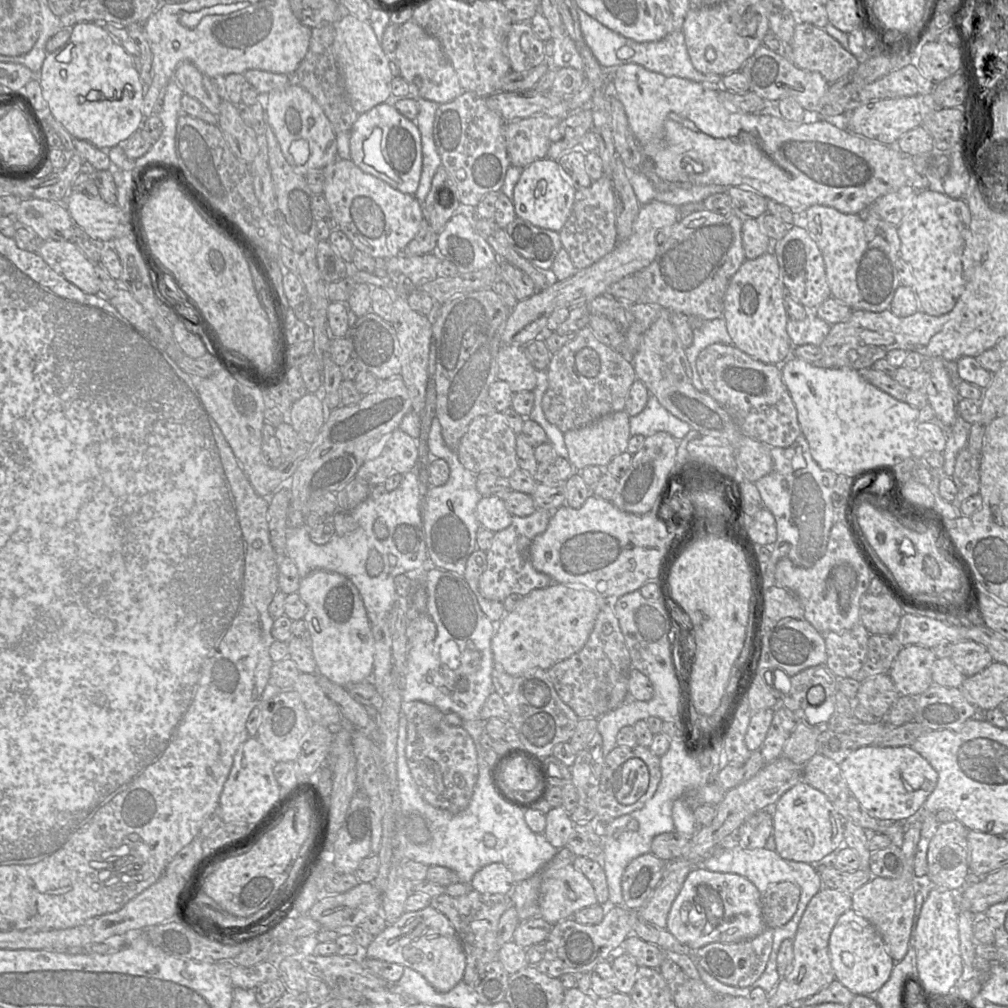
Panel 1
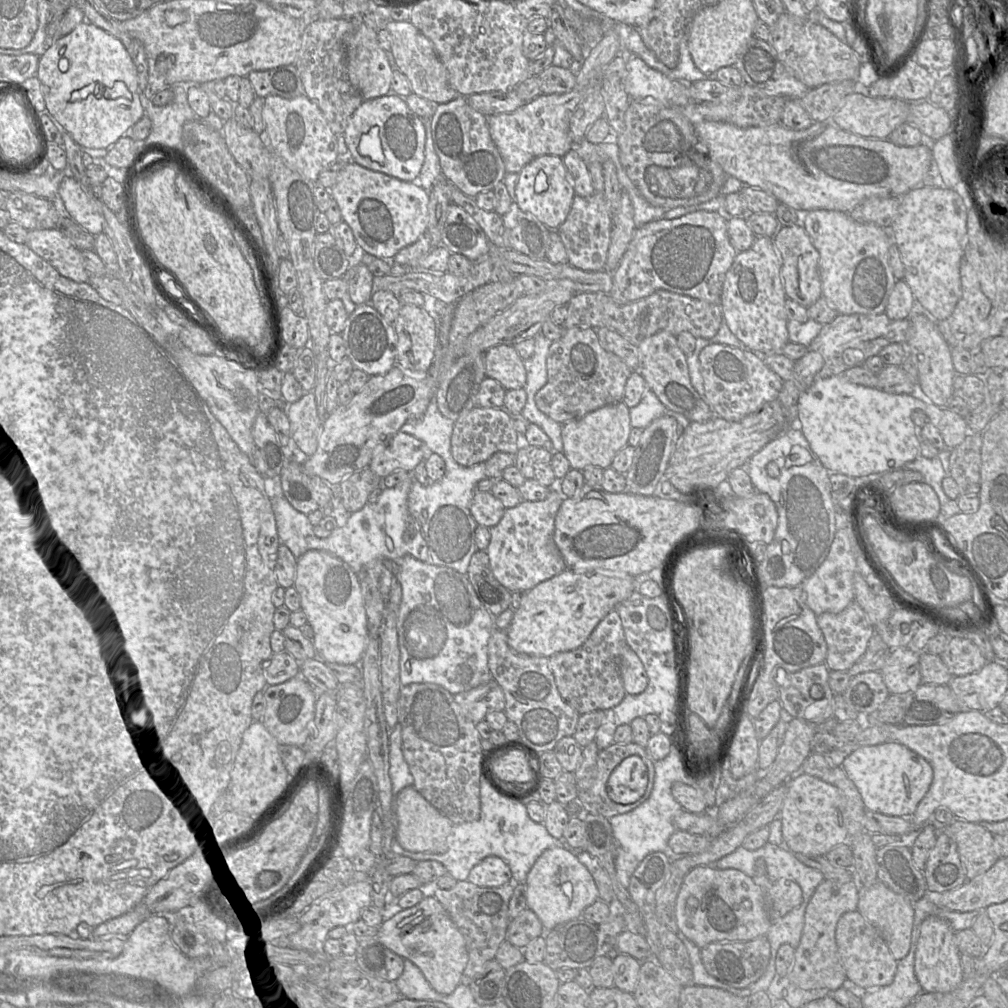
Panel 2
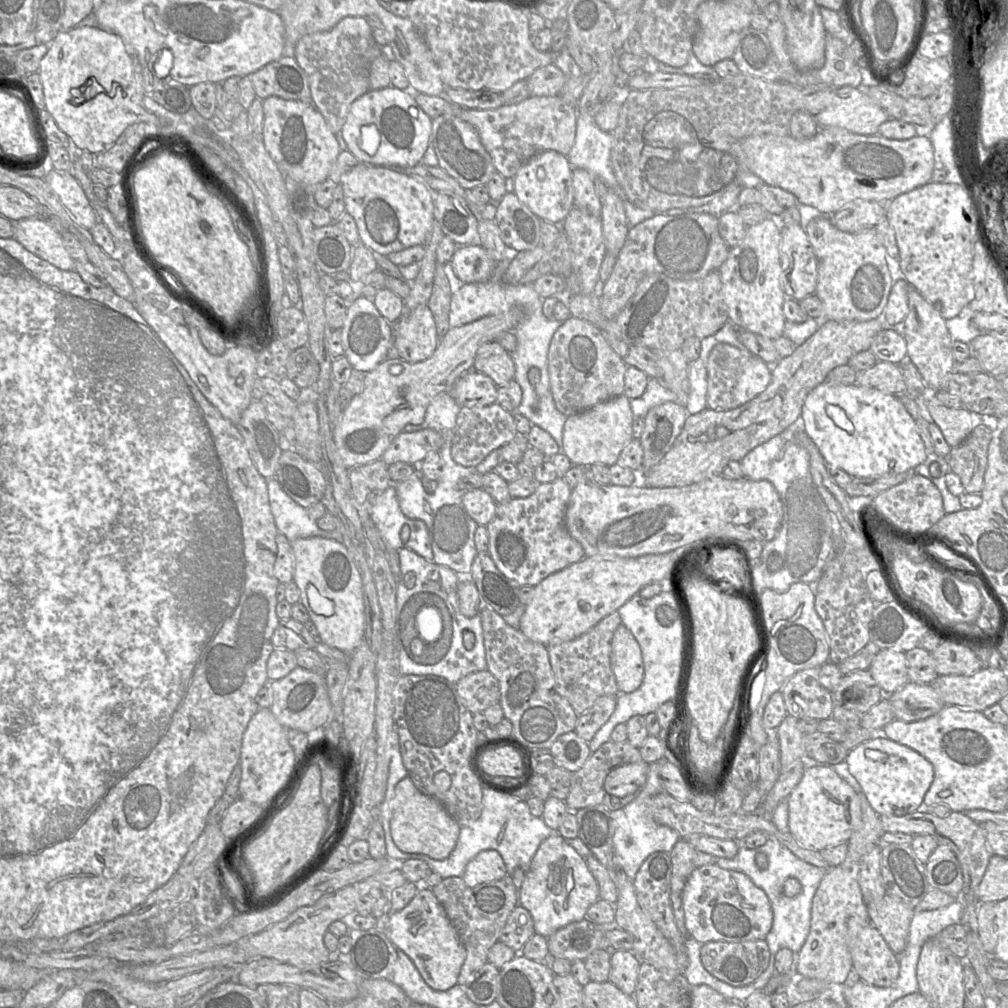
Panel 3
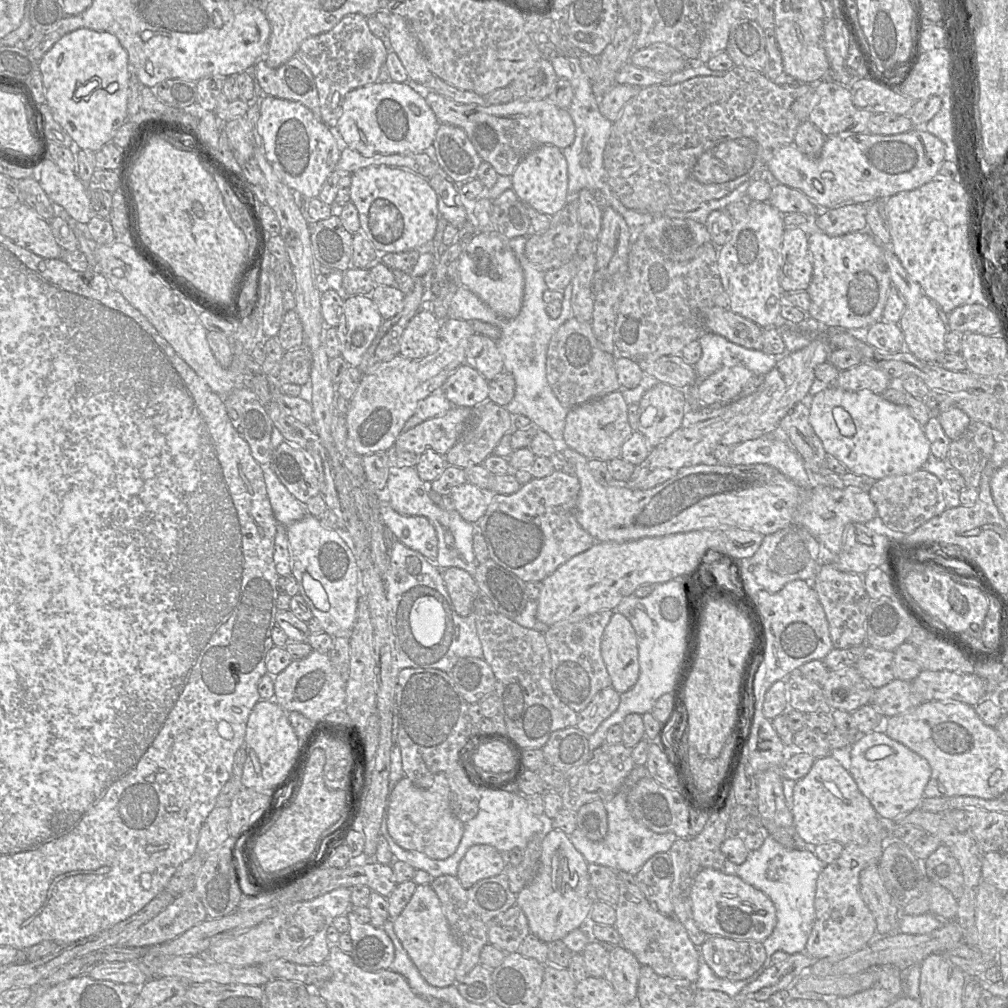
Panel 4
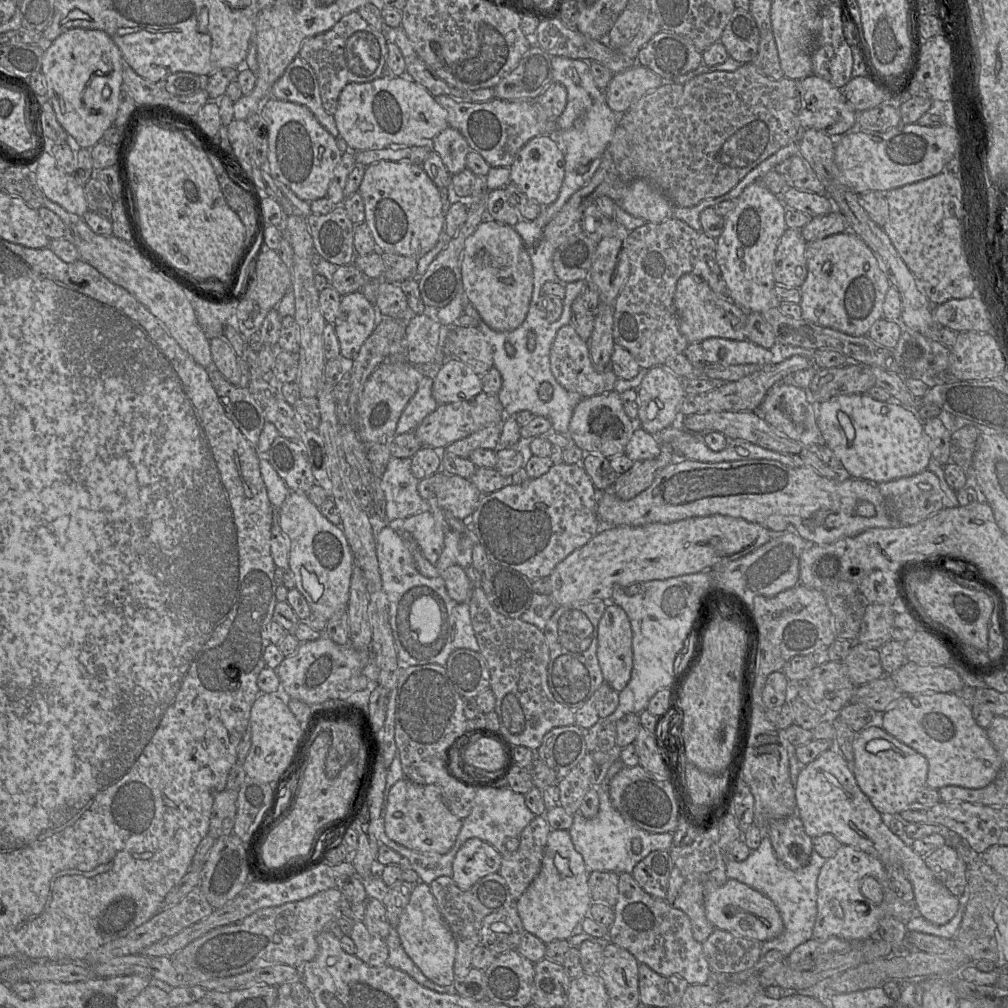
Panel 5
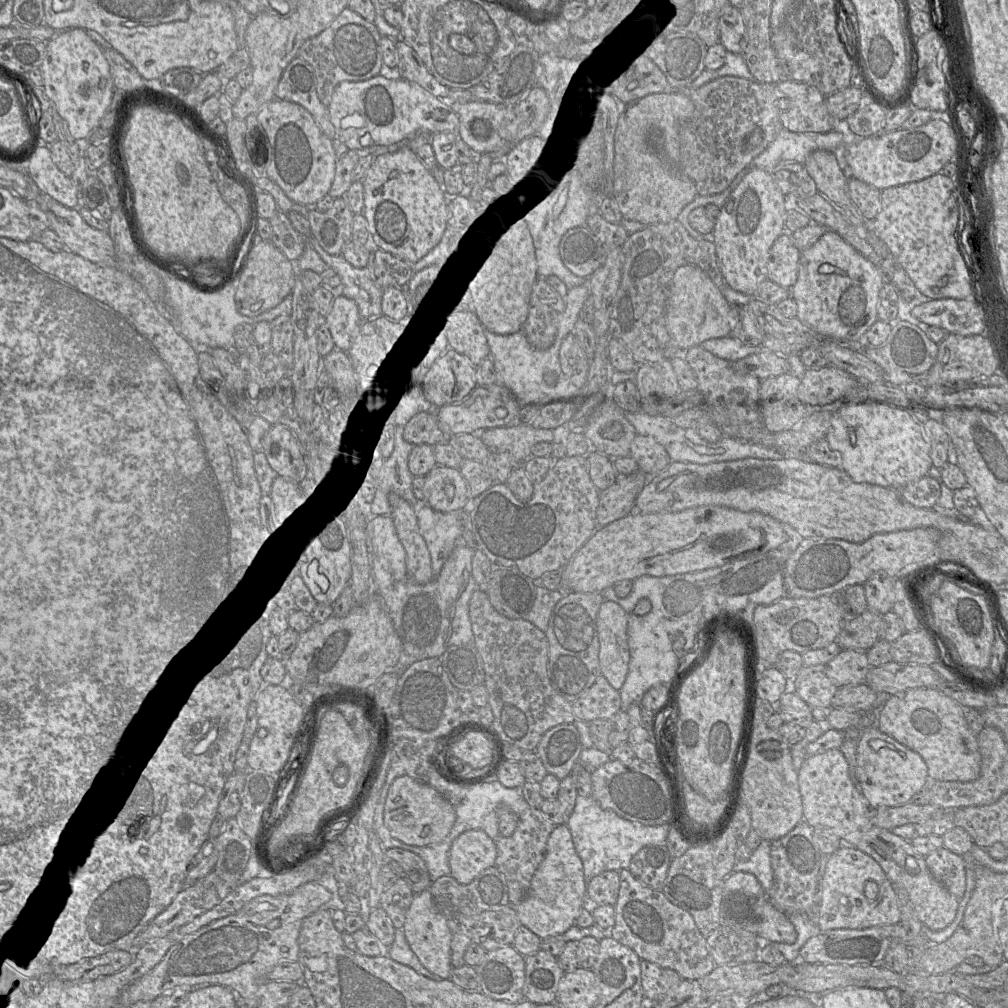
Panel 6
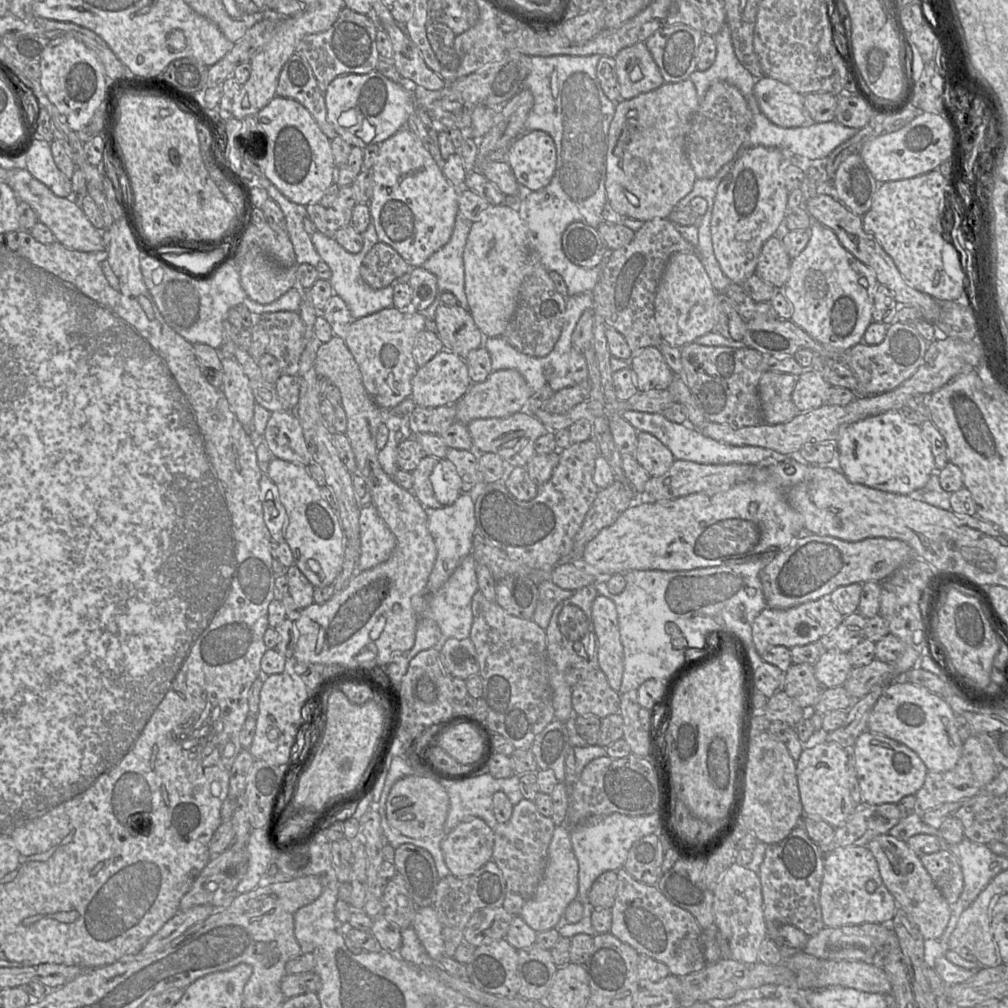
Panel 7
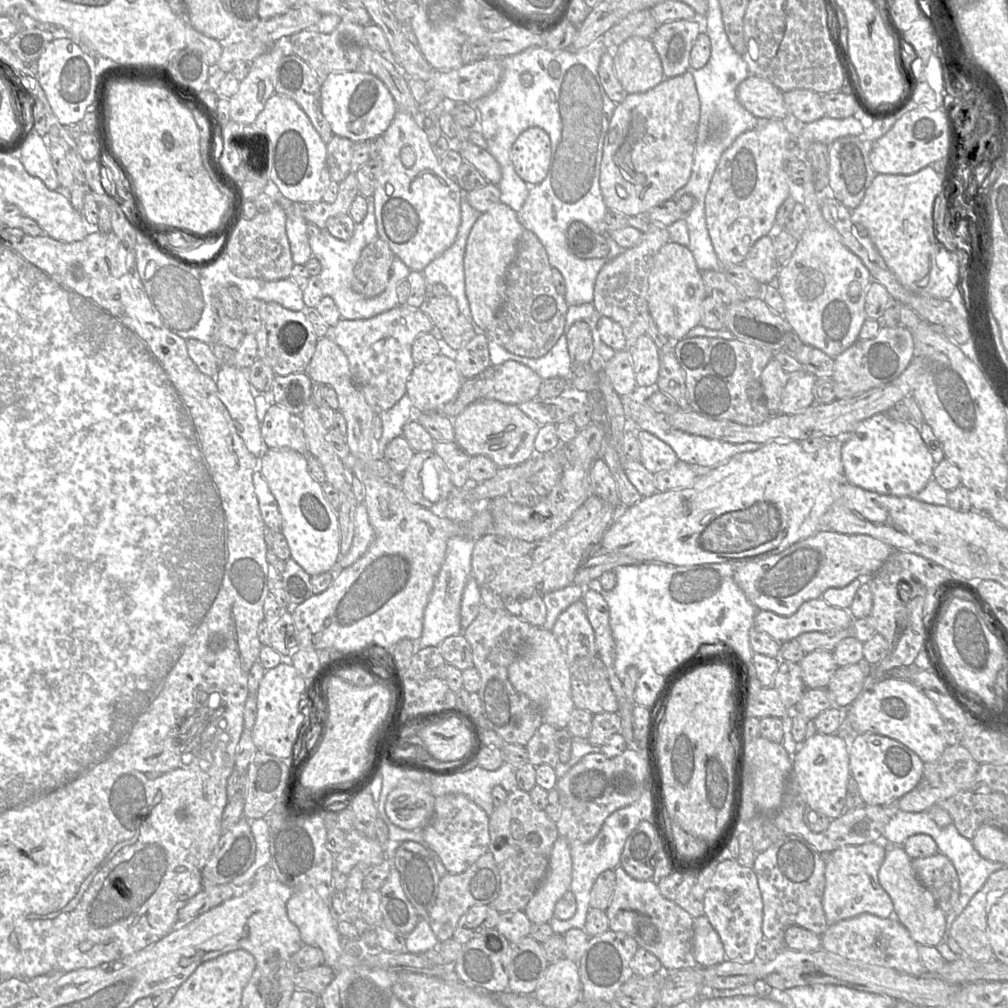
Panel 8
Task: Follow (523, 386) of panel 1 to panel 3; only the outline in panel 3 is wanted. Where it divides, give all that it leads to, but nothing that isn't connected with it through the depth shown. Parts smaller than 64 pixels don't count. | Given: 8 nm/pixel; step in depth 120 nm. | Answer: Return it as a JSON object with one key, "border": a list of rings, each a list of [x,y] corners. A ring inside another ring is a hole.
{"border":[[[496,340],[484,343],[478,349],[473,369],[490,377],[498,387],[515,377],[515,364],[511,353]]]}

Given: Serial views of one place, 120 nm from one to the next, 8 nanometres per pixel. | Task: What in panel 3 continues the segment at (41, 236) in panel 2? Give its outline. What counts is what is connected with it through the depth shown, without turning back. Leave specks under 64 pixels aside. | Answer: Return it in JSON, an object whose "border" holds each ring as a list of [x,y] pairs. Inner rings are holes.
{"border":[[[39,217],[13,222],[13,238],[41,259],[61,270],[74,270],[75,261],[67,252],[62,235]]]}

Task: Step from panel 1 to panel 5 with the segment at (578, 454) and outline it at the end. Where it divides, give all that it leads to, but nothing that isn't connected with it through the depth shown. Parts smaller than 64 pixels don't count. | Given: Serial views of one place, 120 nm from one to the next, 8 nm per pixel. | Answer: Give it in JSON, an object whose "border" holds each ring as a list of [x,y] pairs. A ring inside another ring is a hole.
{"border":[[[611,391],[601,395],[583,398],[574,409],[570,425],[569,436],[585,453],[602,454],[608,459],[625,454],[637,425],[631,420],[623,407],[620,394]]]}

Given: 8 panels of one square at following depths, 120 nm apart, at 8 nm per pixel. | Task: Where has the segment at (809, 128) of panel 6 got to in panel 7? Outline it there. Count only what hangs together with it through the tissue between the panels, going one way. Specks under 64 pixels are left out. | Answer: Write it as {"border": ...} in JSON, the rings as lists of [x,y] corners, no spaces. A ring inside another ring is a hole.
{"border":[[[763,76],[756,80],[753,92],[760,111],[777,126],[791,128],[816,123],[809,120],[804,95],[787,84]]]}

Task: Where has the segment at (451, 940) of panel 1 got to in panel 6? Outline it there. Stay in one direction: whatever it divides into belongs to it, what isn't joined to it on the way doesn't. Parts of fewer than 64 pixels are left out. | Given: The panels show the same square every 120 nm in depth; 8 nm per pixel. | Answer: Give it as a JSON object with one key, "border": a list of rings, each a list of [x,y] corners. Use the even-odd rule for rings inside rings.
{"border":[[[430,891],[414,894],[402,928],[406,941],[420,963],[440,979],[450,979],[451,932],[443,914],[437,909]]]}

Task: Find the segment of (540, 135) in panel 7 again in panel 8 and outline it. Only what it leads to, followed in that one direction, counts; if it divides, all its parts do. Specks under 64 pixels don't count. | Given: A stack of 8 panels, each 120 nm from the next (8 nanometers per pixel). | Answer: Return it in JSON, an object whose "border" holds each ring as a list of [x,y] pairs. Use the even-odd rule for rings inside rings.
{"border":[[[540,127],[522,132],[511,148],[511,159],[518,176],[526,182],[528,190],[547,176],[552,158],[551,140]]]}

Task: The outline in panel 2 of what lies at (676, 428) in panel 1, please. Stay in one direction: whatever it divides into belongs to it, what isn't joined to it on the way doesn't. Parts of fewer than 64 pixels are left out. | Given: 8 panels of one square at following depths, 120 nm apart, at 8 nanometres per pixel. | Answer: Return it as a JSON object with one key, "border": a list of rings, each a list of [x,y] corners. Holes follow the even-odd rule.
{"border":[[[646,389],[638,405],[629,408],[631,426],[634,428],[646,428],[652,421],[661,416],[675,418],[682,429],[689,425],[689,420],[682,414],[676,413],[665,407],[655,393]]]}

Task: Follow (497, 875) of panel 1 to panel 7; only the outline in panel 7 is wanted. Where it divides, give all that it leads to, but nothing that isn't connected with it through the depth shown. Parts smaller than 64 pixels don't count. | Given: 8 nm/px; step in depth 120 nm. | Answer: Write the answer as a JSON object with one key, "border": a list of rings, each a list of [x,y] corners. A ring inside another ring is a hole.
{"border":[[[478,817],[460,822],[441,841],[445,864],[455,877],[469,876],[492,860],[493,847],[493,830]]]}

